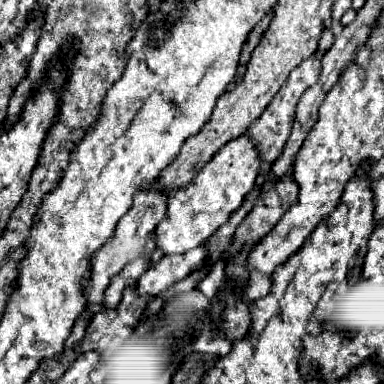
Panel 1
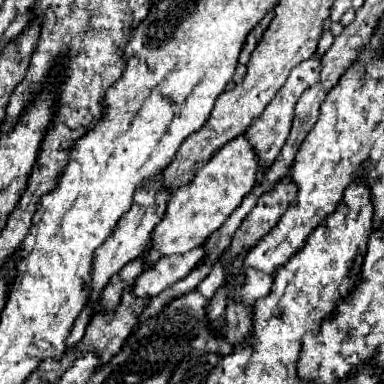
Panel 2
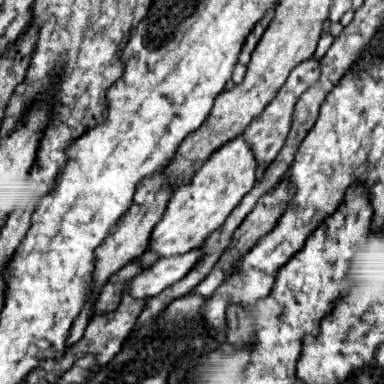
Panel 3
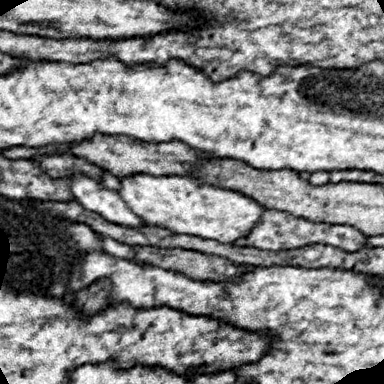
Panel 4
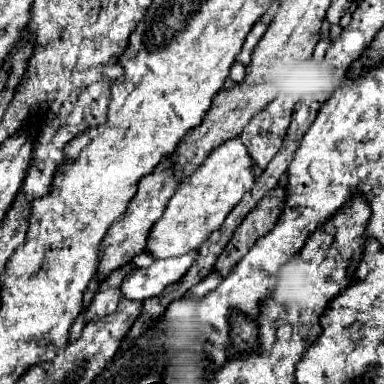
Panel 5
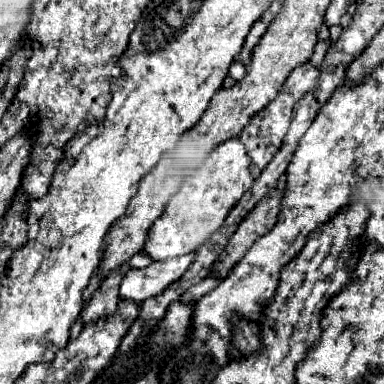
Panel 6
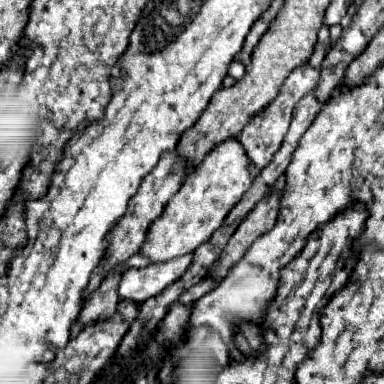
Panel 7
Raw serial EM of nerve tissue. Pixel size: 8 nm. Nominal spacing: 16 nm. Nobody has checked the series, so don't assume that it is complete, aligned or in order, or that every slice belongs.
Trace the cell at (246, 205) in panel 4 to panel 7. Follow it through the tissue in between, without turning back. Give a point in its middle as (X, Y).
(210, 191)

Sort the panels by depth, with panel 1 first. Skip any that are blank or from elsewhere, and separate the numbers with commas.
1, 2, 3, 4, 5, 6, 7

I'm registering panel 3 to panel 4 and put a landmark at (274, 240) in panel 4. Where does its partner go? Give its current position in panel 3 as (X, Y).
(272, 141)

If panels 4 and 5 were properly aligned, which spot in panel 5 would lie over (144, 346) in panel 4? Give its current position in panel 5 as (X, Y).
(307, 305)

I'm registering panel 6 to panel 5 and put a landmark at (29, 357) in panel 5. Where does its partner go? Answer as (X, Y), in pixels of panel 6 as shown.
(29, 357)

